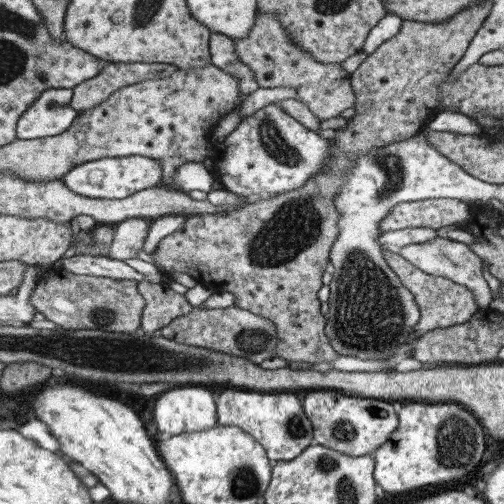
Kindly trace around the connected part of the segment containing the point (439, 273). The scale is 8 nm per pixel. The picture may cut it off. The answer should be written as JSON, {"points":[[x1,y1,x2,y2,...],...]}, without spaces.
{"points":[[435,237,430,240,429,244,405,245,395,251,421,272,434,277,447,278,451,282,469,289,470,293,474,294,478,308,487,307,491,302,490,288,481,275,482,260,465,243,458,242,456,239]]}

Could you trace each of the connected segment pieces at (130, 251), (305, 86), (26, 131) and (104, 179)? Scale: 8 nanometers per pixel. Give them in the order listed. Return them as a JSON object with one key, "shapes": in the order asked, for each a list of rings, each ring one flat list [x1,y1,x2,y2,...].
{"shapes":[[[143,218,127,219,117,223,107,255,111,259,122,261,135,258,136,252,142,250,149,227,150,221]],[[256,10,248,35,245,38,232,38,232,41,239,62,253,71,259,88,295,88,295,99,306,104,320,121,335,118,342,110,354,106,355,95,350,85,350,74,340,69,341,64,317,63,309,52,301,51,297,44,288,39,284,28,270,12]],[[50,88,19,115,17,139,36,139,61,134,69,128,78,112,70,107,72,89]],[[139,155,128,157,103,157,97,160,82,162,69,170,61,181,66,188,81,197,87,198,120,198,157,187,162,180,162,164,159,161]]]}

